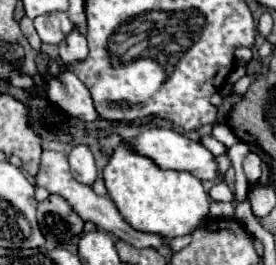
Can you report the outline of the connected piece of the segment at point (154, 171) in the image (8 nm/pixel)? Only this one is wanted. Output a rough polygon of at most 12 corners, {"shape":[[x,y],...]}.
{"shape":[[124,144],[102,174],[136,230],[176,238],[208,214],[196,176]]}

